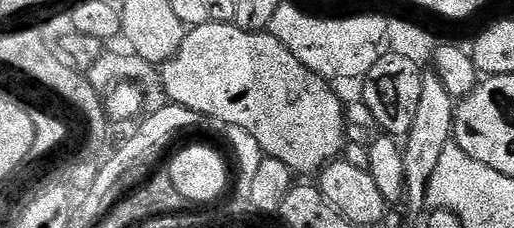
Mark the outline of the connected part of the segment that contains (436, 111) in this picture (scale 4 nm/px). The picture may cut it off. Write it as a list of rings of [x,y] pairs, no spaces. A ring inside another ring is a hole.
[[[429,69],[421,76],[421,92],[419,93],[419,109],[415,109],[415,121],[411,121],[411,129],[403,143],[403,166],[406,173],[405,196],[403,207],[409,211],[426,210],[427,185],[431,181],[431,173],[435,173],[435,165],[439,165],[439,156],[453,137],[453,112],[455,101],[447,89],[443,89],[443,81],[439,81],[437,72]]]

